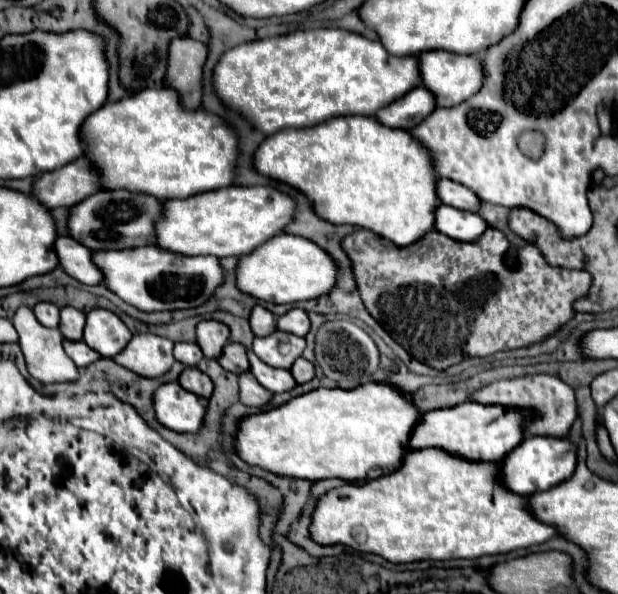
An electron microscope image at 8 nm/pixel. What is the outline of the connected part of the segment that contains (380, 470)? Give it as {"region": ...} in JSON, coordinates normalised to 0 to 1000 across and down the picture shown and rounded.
{"region":[[[592,643],[570,657],[511,653],[443,690],[392,704],[382,754],[401,781],[456,801],[495,808],[615,805],[650,785],[683,697],[660,663],[628,643]]]}

